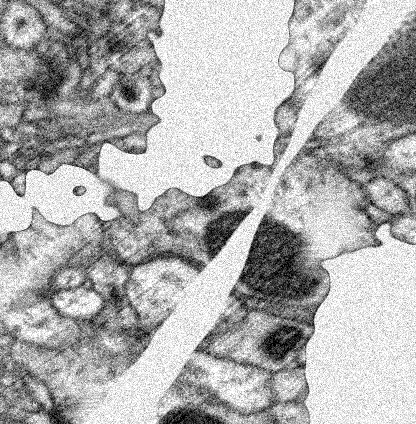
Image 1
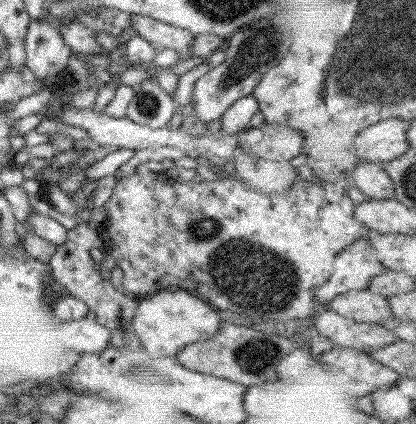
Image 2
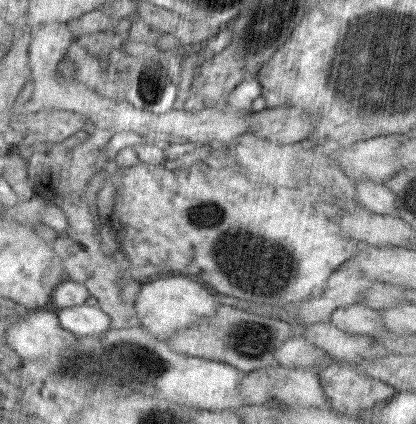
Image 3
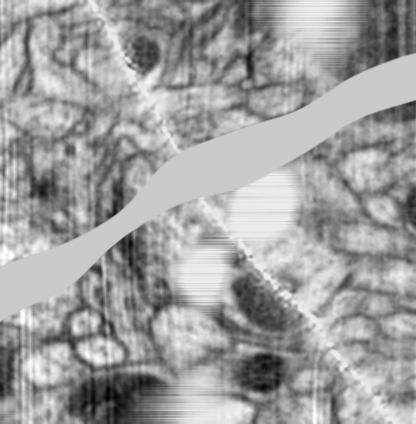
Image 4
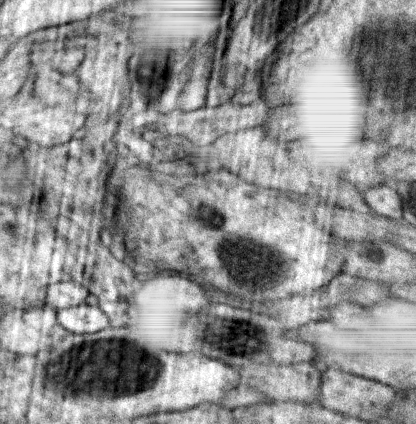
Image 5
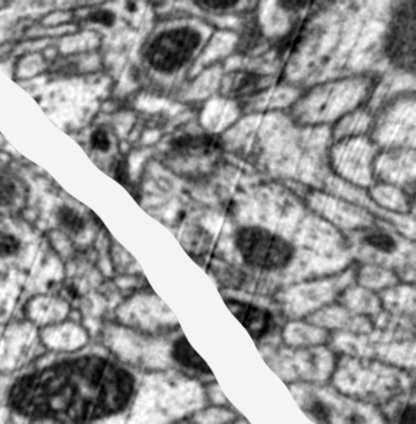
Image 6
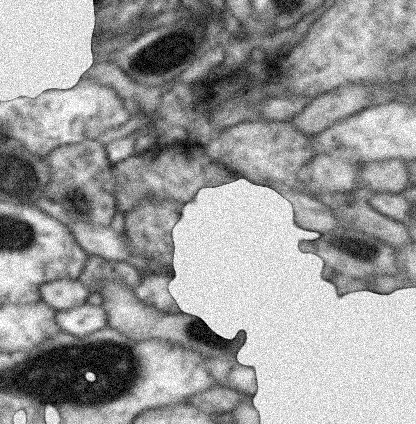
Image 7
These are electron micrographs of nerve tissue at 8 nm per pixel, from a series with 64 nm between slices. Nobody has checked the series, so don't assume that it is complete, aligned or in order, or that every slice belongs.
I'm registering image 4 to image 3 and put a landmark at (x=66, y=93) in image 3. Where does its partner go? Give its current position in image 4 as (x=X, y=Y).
(x=65, y=84)

